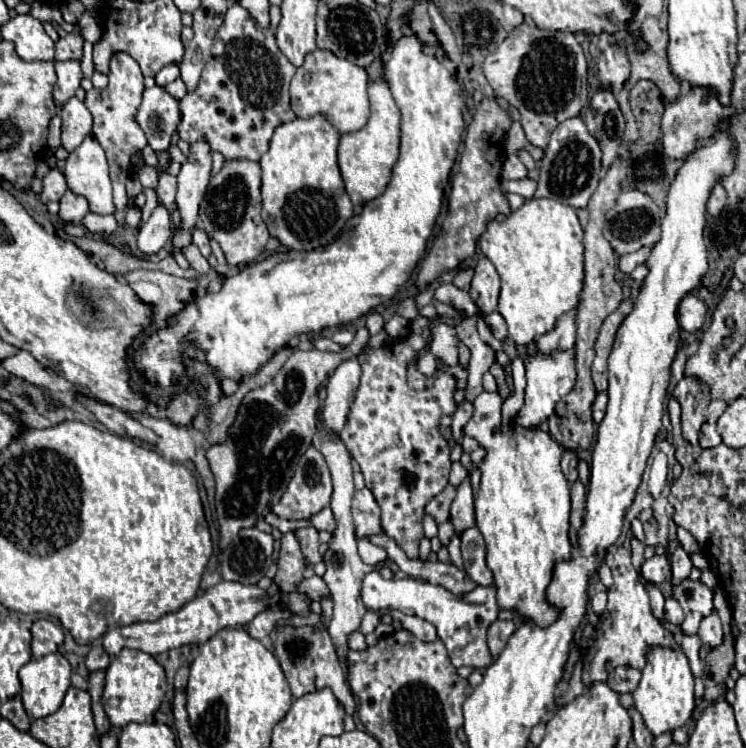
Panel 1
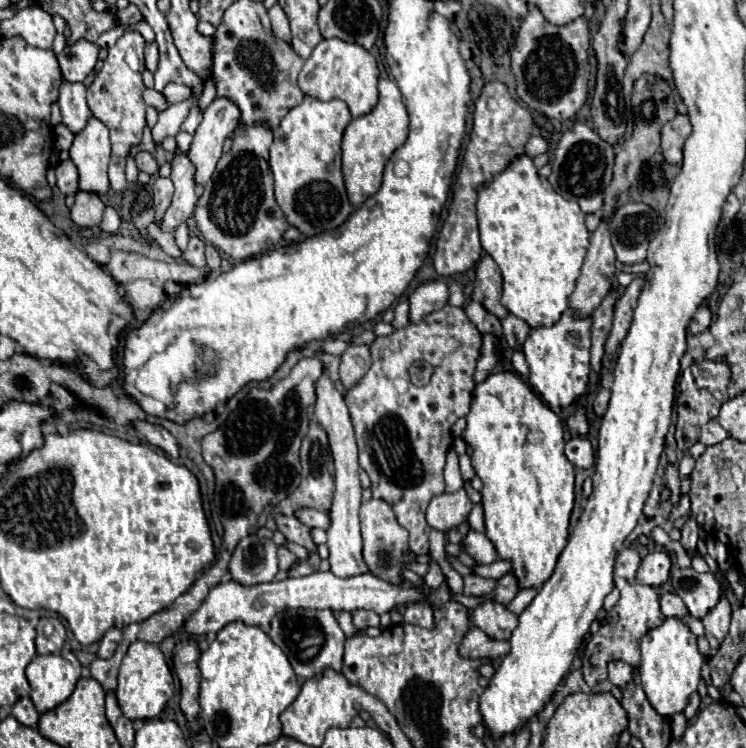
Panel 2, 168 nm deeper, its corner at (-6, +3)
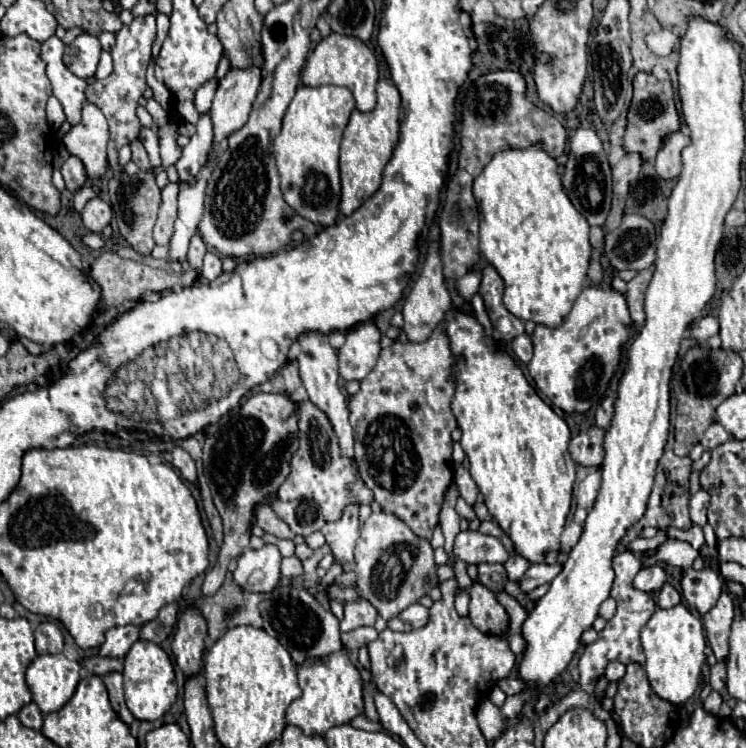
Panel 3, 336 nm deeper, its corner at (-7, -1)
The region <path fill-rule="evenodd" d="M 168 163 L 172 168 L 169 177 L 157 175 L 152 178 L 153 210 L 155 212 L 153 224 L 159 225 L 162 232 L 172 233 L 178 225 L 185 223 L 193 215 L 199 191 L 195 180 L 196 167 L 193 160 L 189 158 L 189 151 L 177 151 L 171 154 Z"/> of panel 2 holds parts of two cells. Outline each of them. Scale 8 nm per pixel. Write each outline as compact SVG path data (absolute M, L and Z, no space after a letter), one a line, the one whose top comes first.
M189 151L171 154L168 163L172 168L169 177L175 192L159 228L162 232L172 233L178 225L185 223L193 215L199 191L195 180L196 167L189 158Z
M157 175L152 179L153 210L155 212L153 224L159 225L172 202L175 188L170 177Z

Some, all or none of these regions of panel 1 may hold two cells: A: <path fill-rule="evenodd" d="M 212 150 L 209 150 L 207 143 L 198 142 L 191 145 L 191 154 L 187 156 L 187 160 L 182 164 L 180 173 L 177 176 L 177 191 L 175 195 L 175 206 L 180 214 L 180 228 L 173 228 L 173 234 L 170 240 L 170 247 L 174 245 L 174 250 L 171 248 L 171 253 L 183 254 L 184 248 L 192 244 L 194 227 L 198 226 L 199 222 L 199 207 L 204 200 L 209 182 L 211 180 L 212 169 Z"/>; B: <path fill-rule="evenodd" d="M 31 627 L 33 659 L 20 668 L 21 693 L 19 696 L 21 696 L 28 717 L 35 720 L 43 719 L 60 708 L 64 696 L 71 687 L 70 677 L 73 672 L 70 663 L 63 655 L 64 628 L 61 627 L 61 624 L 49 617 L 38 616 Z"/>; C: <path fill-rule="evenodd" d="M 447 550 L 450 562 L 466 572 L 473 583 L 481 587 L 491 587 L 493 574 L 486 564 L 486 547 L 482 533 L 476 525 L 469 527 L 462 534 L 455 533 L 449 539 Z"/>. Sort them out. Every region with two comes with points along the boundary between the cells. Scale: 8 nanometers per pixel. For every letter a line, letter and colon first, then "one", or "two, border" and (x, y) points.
A: one
B: two, border (61, 651), (54, 651), (33, 659)
C: two, border (460, 534), (460, 554), (463, 569)

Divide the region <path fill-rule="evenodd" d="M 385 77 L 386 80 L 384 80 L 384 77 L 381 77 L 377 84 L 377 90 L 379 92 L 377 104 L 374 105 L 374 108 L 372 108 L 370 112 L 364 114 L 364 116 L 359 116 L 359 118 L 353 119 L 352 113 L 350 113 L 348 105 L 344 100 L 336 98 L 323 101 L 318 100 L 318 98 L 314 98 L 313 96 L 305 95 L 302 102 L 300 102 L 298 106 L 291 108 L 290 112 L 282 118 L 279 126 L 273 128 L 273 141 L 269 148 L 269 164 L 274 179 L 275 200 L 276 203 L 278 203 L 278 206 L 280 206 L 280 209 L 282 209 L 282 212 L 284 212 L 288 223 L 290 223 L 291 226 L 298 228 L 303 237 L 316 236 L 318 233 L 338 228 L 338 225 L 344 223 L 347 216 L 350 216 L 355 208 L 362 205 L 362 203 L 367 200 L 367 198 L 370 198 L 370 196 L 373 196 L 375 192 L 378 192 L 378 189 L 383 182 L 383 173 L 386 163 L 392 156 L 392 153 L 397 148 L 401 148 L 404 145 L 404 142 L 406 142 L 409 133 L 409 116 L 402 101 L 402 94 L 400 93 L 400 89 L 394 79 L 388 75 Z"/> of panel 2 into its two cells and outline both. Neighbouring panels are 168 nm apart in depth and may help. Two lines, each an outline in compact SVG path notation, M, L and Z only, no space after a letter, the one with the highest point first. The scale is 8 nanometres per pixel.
M386 75L378 81L379 99L370 112L350 121L344 130L341 143L342 174L348 201L353 208L373 196L383 182L386 163L392 153L401 148L409 133L409 116L398 85L391 76Z
M305 95L298 106L282 118L278 127L273 128L273 141L269 148L269 164L274 179L275 200L284 212L291 226L300 230L303 237L338 228L347 216L355 210L348 201L342 174L341 143L346 126L353 121L352 113L344 100L328 101Z

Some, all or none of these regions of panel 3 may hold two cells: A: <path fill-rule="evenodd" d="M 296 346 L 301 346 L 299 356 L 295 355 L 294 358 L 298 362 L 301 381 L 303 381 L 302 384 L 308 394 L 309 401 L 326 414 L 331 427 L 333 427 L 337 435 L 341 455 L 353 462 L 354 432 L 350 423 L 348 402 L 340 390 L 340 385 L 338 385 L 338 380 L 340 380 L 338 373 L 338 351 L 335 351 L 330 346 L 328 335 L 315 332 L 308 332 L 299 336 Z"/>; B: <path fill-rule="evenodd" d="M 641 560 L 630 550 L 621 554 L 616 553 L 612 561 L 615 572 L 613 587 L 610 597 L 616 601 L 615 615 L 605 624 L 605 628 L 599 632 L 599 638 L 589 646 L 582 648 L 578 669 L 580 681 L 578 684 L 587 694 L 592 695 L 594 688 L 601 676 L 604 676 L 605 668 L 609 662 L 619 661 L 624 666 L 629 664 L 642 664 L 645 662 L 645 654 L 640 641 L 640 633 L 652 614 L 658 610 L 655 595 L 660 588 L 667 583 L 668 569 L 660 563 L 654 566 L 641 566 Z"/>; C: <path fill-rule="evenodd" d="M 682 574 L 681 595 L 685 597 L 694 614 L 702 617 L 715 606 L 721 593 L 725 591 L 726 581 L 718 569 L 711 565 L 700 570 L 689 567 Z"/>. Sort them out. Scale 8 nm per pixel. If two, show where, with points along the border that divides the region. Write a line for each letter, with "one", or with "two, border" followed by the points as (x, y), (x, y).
A: one
B: two, border (642, 567), (634, 576), (632, 584), (642, 591), (655, 594)
C: one

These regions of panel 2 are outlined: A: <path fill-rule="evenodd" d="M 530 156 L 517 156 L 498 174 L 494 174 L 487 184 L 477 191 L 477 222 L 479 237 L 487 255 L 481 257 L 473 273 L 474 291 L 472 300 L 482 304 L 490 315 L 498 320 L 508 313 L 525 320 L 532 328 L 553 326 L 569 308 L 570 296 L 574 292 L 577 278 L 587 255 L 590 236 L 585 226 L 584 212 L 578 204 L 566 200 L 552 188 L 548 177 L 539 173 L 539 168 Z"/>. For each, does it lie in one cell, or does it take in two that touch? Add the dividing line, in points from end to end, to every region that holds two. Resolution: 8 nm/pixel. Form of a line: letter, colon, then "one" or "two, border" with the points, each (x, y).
A: two, border (487, 255), (493, 260), (501, 273), (502, 290), (500, 300), (509, 312)

